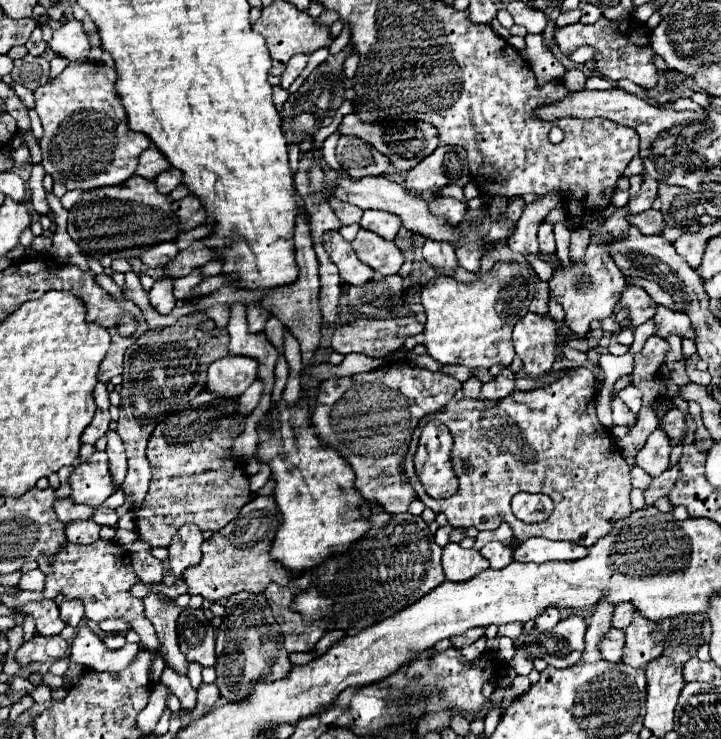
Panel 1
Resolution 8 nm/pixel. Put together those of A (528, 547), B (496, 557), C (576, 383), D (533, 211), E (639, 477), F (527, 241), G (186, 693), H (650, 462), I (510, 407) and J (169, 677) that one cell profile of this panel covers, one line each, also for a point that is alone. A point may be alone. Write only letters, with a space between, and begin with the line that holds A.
A
B
C I
D F
E
G J
H

